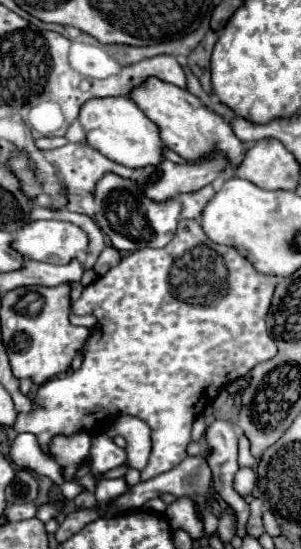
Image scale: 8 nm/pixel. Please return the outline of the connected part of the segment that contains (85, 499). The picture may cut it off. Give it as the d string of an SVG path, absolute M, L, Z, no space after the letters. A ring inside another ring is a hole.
M83 489L83 491L75 497L75 505L77 505L77 507L95 507L95 505L97 505L97 499L95 499L95 495L93 495L91 491Z

